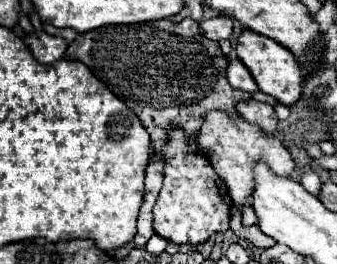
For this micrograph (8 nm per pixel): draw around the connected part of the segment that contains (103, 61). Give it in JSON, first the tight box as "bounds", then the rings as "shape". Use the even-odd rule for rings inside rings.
{"bounds":[66,19,252,247],"shape":[[[160,19],[136,25],[108,25],[90,33],[80,33],[70,43],[66,57],[88,65],[88,69],[138,115],[150,133],[154,151],[146,165],[144,201],[138,215],[138,233],[134,237],[134,243],[144,247],[154,235],[152,207],[162,185],[162,169],[166,163],[164,145],[168,141],[168,133],[182,129],[188,139],[188,151],[198,153],[198,131],[204,115],[210,111],[238,115],[236,103],[250,101],[252,97],[250,93],[242,93],[228,83],[226,55],[220,51],[218,41],[204,37],[198,23],[192,19],[184,19],[180,23]]]}

